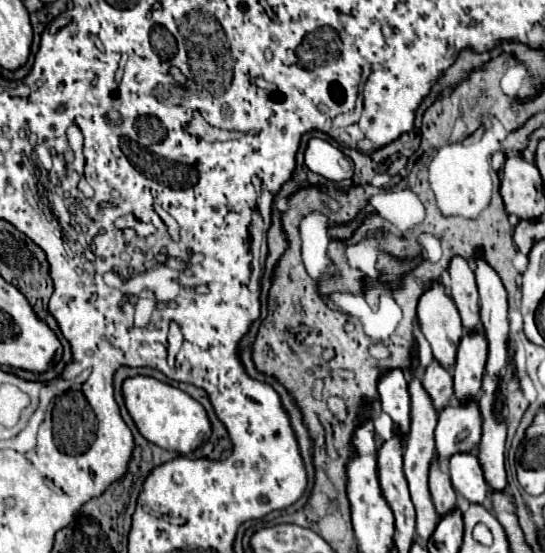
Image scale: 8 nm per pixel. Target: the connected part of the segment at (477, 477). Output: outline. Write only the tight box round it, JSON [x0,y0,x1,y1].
[449,453,487,505]

